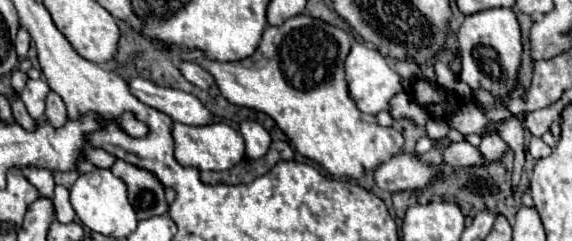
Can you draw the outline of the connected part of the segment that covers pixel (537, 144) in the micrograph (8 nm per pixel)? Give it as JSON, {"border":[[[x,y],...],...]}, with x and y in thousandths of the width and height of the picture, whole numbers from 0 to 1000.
{"border":[[[930,573],[927,581],[927,606],[923,606],[923,631],[930,639],[930,656],[951,656],[951,647],[958,647],[962,631],[965,631],[965,614],[958,606],[958,598],[951,598],[951,581],[948,573]]]}

